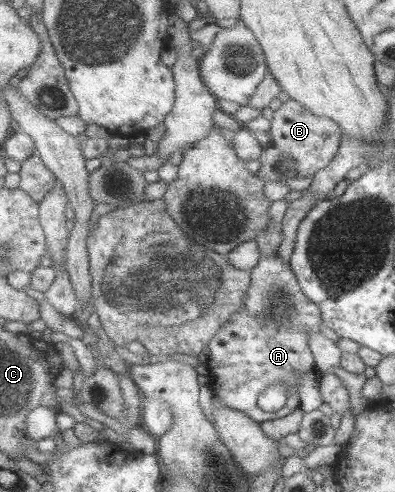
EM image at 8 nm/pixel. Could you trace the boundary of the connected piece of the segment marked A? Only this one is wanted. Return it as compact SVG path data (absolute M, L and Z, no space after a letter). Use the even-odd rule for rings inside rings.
M279 252L274 256L263 256L259 265L251 270L252 282L248 289L247 300L245 300L245 310L241 310L232 317L231 322L219 334L216 334L209 346L210 354L207 361L209 379L211 383L211 399L218 398L220 405L242 411L248 414L258 423L285 418L292 412L300 408L300 384L302 376L308 369L316 372L316 356L308 342L309 334L312 331L320 330L322 324L322 311L320 307L302 292L298 284L297 276L292 272L291 264L286 264L279 256ZM272 384L284 384L288 392L288 403L280 413L268 413L259 407L260 394Z

